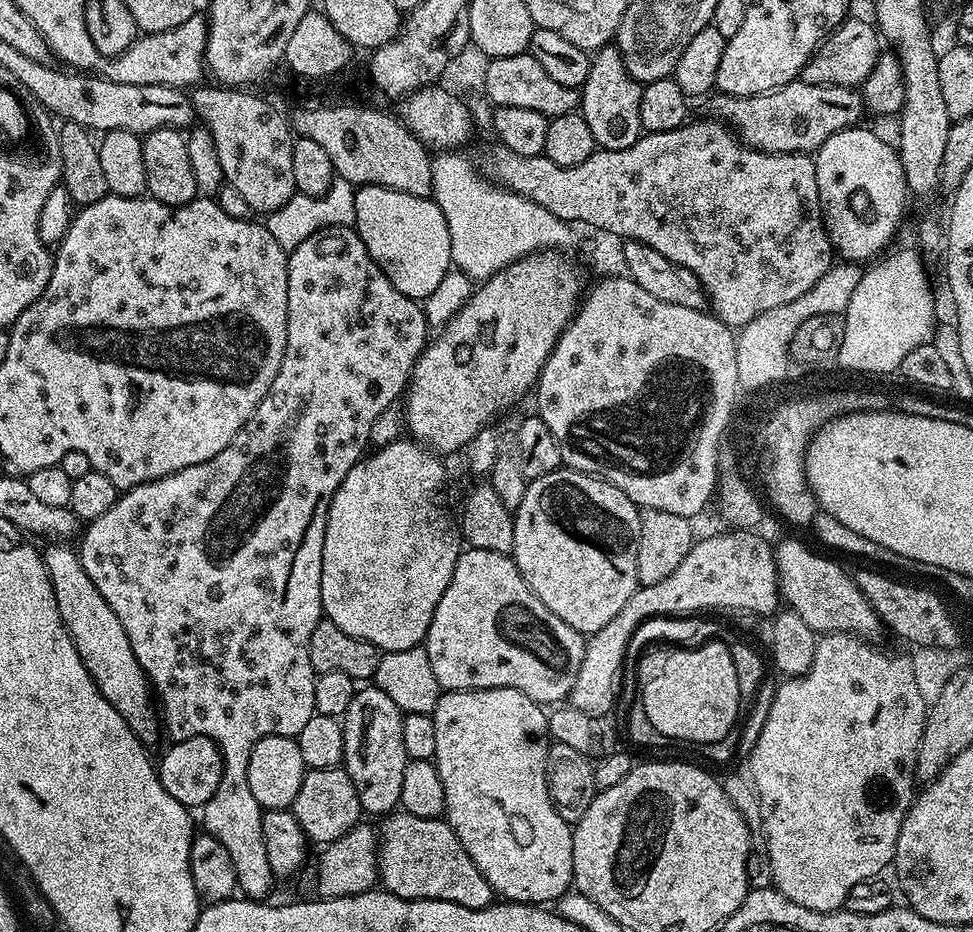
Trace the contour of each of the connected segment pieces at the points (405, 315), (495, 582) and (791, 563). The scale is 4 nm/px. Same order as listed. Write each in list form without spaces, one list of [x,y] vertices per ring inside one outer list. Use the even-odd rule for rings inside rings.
[[[355,227],[351,228],[324,228],[321,232],[310,234],[310,238],[306,238],[306,242],[302,242],[288,258],[288,341],[286,342],[286,350],[282,358],[282,366],[278,370],[278,374],[274,378],[274,382],[270,386],[270,390],[262,398],[262,402],[254,410],[254,414],[242,426],[242,430],[232,441],[226,446],[226,450],[222,450],[218,454],[214,454],[214,458],[210,458],[206,462],[198,462],[198,466],[186,466],[186,470],[178,470],[169,476],[163,476],[157,480],[151,480],[145,484],[139,484],[133,488],[121,491],[117,495],[114,506],[110,510],[106,510],[106,514],[102,514],[102,518],[94,518],[87,521],[86,527],[83,529],[82,537],[84,541],[78,544],[78,551],[80,554],[80,561],[82,562],[82,570],[86,570],[86,574],[90,574],[90,582],[94,582],[94,586],[98,586],[98,594],[102,594],[102,598],[106,598],[106,602],[110,602],[110,610],[114,610],[114,614],[118,614],[118,622],[122,622],[122,630],[126,630],[126,634],[130,638],[130,646],[134,650],[134,658],[138,658],[138,662],[142,666],[142,670],[148,675],[148,683],[154,689],[155,699],[158,701],[158,712],[162,717],[162,728],[165,733],[169,732],[172,738],[183,738],[186,736],[209,736],[209,738],[216,743],[218,750],[224,759],[224,773],[222,774],[222,782],[218,782],[218,790],[214,790],[214,798],[210,798],[210,802],[206,802],[202,809],[204,815],[203,831],[209,836],[218,838],[218,842],[222,842],[222,846],[226,846],[226,850],[230,853],[230,859],[234,861],[234,874],[236,875],[236,883],[239,891],[243,893],[247,899],[263,901],[264,896],[272,888],[274,877],[270,870],[270,861],[266,859],[266,842],[262,834],[262,818],[264,817],[265,809],[260,807],[258,798],[254,798],[254,793],[250,790],[250,778],[248,777],[248,763],[250,762],[250,750],[254,750],[254,746],[258,746],[258,742],[262,742],[262,738],[267,736],[290,736],[293,738],[299,737],[302,726],[306,726],[306,722],[310,722],[310,718],[316,715],[316,707],[314,706],[314,682],[316,681],[317,673],[312,669],[310,662],[310,650],[308,649],[308,639],[314,630],[314,626],[318,626],[318,622],[322,618],[324,607],[322,606],[322,546],[324,545],[324,535],[326,534],[326,518],[330,510],[330,502],[332,496],[338,490],[338,486],[342,486],[342,478],[346,478],[346,474],[350,474],[350,470],[355,464],[365,455],[366,449],[369,447],[368,438],[370,436],[370,426],[373,425],[374,420],[382,410],[386,410],[391,404],[397,403],[401,399],[402,393],[408,387],[408,379],[412,377],[412,367],[416,365],[416,359],[420,357],[420,353],[424,351],[425,344],[430,339],[430,327],[427,318],[424,316],[424,309],[417,301],[412,300],[406,294],[402,294],[390,282],[390,278],[386,278],[386,274],[382,269],[376,265],[374,258],[370,258],[370,254],[366,250],[366,246],[362,242],[362,238],[356,232]]]
[[[465,547],[458,558],[458,566],[454,566],[454,578],[450,578],[450,586],[446,586],[446,594],[442,594],[442,602],[438,602],[438,610],[434,610],[434,622],[430,622],[426,647],[430,666],[434,666],[434,678],[438,678],[441,689],[513,688],[526,694],[526,698],[530,698],[538,705],[549,706],[548,704],[552,704],[551,706],[556,706],[563,701],[560,700],[563,696],[565,699],[571,693],[574,678],[578,678],[578,670],[582,666],[582,658],[584,657],[585,643],[585,633],[576,632],[570,626],[566,626],[566,622],[562,622],[562,618],[558,618],[558,614],[550,614],[550,610],[546,610],[546,606],[542,606],[540,599],[533,594],[530,586],[522,578],[522,574],[511,555]]]
[[[784,540],[775,545],[776,573],[780,579],[783,603],[810,626],[817,634],[850,632],[861,638],[876,638],[882,623],[870,602],[856,585],[851,575],[844,573],[840,564],[811,552],[800,540]]]

